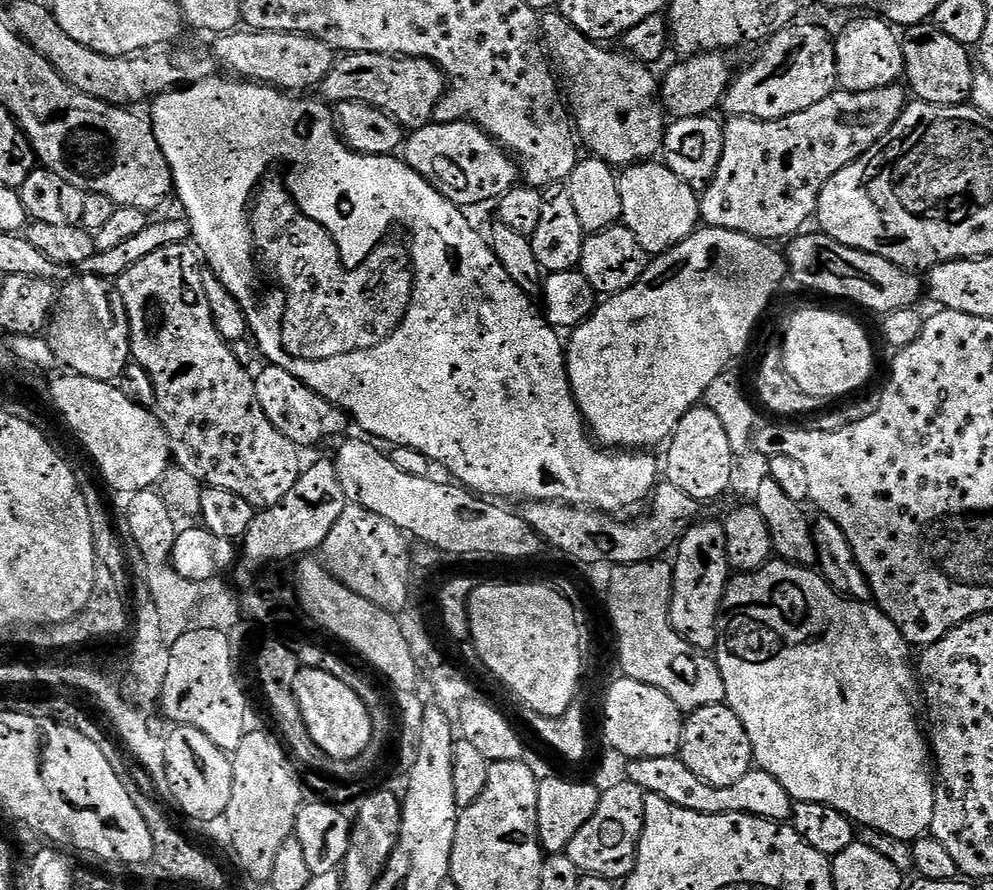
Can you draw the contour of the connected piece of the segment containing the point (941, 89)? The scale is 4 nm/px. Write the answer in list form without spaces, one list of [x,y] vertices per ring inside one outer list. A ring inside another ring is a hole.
[[[914,24],[903,33],[904,76],[911,95],[931,104],[963,104],[976,86],[977,69],[972,69],[974,56],[962,42],[954,42],[950,34],[942,34],[935,24]]]

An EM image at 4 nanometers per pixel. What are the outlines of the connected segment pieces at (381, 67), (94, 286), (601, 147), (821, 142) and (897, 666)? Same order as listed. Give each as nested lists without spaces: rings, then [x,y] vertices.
[[[354,52],[344,54],[333,63],[326,74],[322,91],[323,99],[333,105],[347,100],[360,100],[381,108],[401,128],[415,130],[433,123],[432,111],[444,92],[445,73],[439,63],[422,56],[391,56],[385,52]]]
[[[77,275],[77,280],[69,282],[59,289],[56,307],[50,317],[50,348],[60,360],[69,364],[71,371],[78,376],[116,382],[123,377],[124,369],[130,363],[132,354],[132,337],[128,331],[128,315],[119,291],[112,288],[103,276]]]
[[[558,10],[541,15],[540,34],[562,81],[579,139],[588,143],[589,153],[613,166],[631,166],[655,157],[652,155],[657,155],[664,143],[666,119],[658,103],[658,76],[648,69],[651,67],[631,54],[611,52],[611,47],[583,36]]]
[[[897,82],[878,90],[837,90],[822,98],[822,102],[810,106],[810,110],[790,114],[781,120],[731,117],[724,124],[722,162],[718,164],[716,177],[700,196],[701,221],[710,228],[734,230],[765,242],[783,241],[797,235],[805,227],[803,224],[815,217],[822,186],[826,186],[828,179],[838,174],[838,170],[850,166],[863,152],[870,150],[870,146],[877,144],[890,130],[890,126],[898,122],[909,103],[910,96],[905,85]]]
[[[773,558],[768,563],[763,564],[755,572],[741,572],[733,575],[728,582],[728,589],[724,591],[724,600],[720,604],[720,622],[718,625],[719,635],[716,637],[716,647],[714,649],[714,659],[718,670],[722,674],[722,682],[726,682],[726,704],[727,707],[732,708],[734,714],[742,722],[742,726],[745,727],[746,733],[749,735],[750,742],[752,743],[752,759],[757,769],[764,770],[770,773],[773,777],[777,778],[781,787],[787,792],[787,790],[794,796],[795,801],[805,800],[806,802],[818,802],[819,804],[825,804],[830,806],[834,810],[841,812],[843,816],[848,817],[849,820],[855,822],[857,825],[863,826],[865,829],[872,829],[874,831],[880,831],[884,835],[888,835],[890,838],[898,839],[900,836],[911,836],[913,841],[917,841],[920,837],[923,837],[925,833],[931,829],[932,819],[934,818],[934,802],[936,801],[936,778],[934,775],[934,760],[930,755],[930,740],[924,732],[920,729],[920,720],[916,717],[916,708],[912,705],[912,695],[917,695],[918,692],[918,676],[914,671],[914,664],[908,661],[908,651],[910,651],[910,645],[904,636],[898,630],[898,626],[894,626],[894,622],[890,622],[888,615],[879,608],[873,606],[871,603],[861,603],[859,600],[851,598],[845,599],[841,596],[819,571],[813,570],[811,567],[802,564],[791,564],[789,560],[781,560],[779,558]]]

